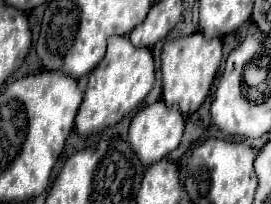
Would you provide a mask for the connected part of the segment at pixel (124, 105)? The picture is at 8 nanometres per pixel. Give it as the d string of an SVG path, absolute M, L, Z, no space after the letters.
M111 36L107 42L107 54L89 74L83 104L75 118L75 130L83 136L93 130L101 130L117 124L131 110L135 110L155 84L155 64L149 48L135 48L127 36Z

